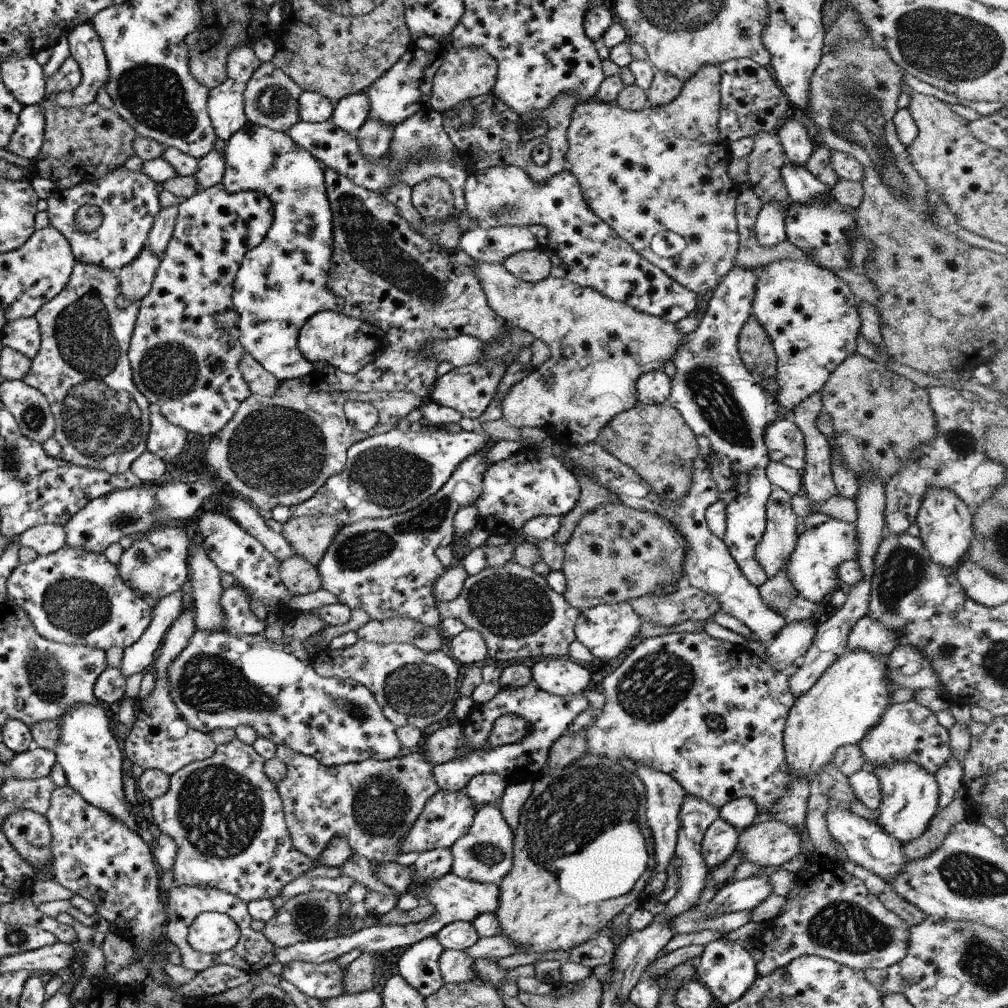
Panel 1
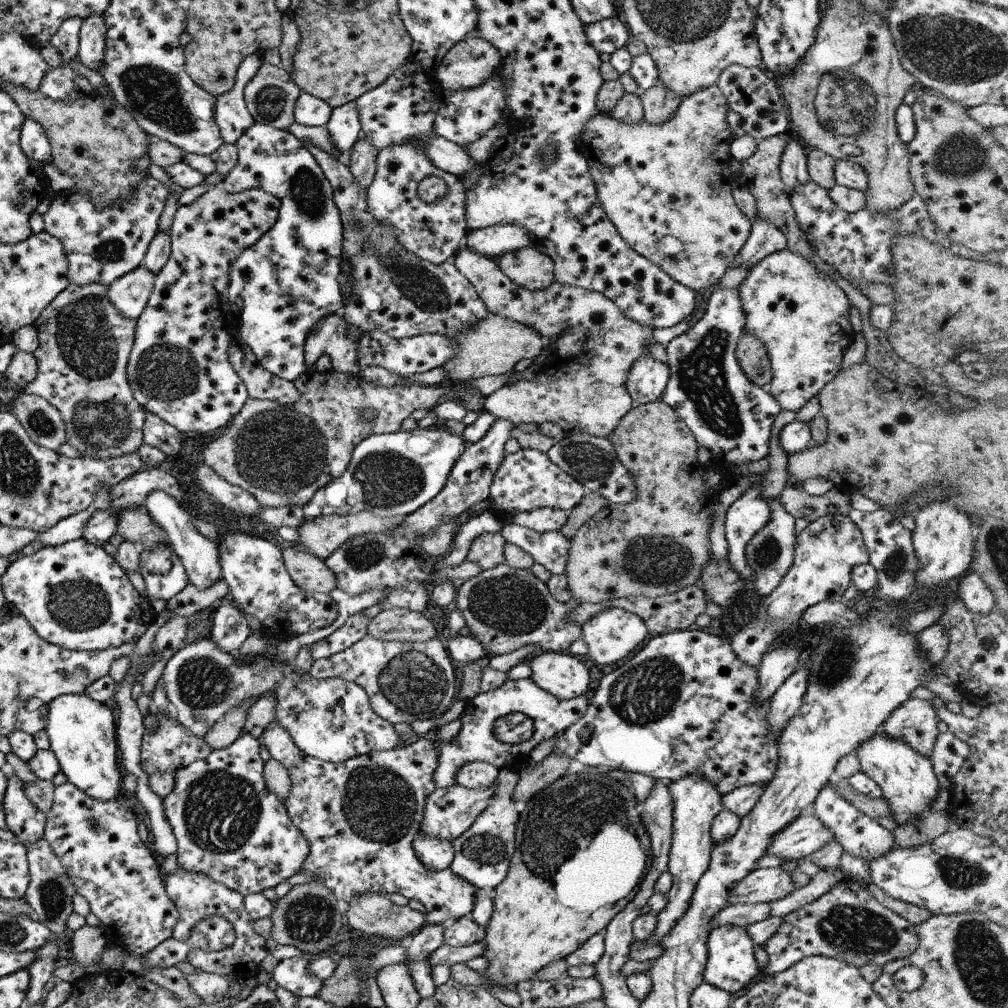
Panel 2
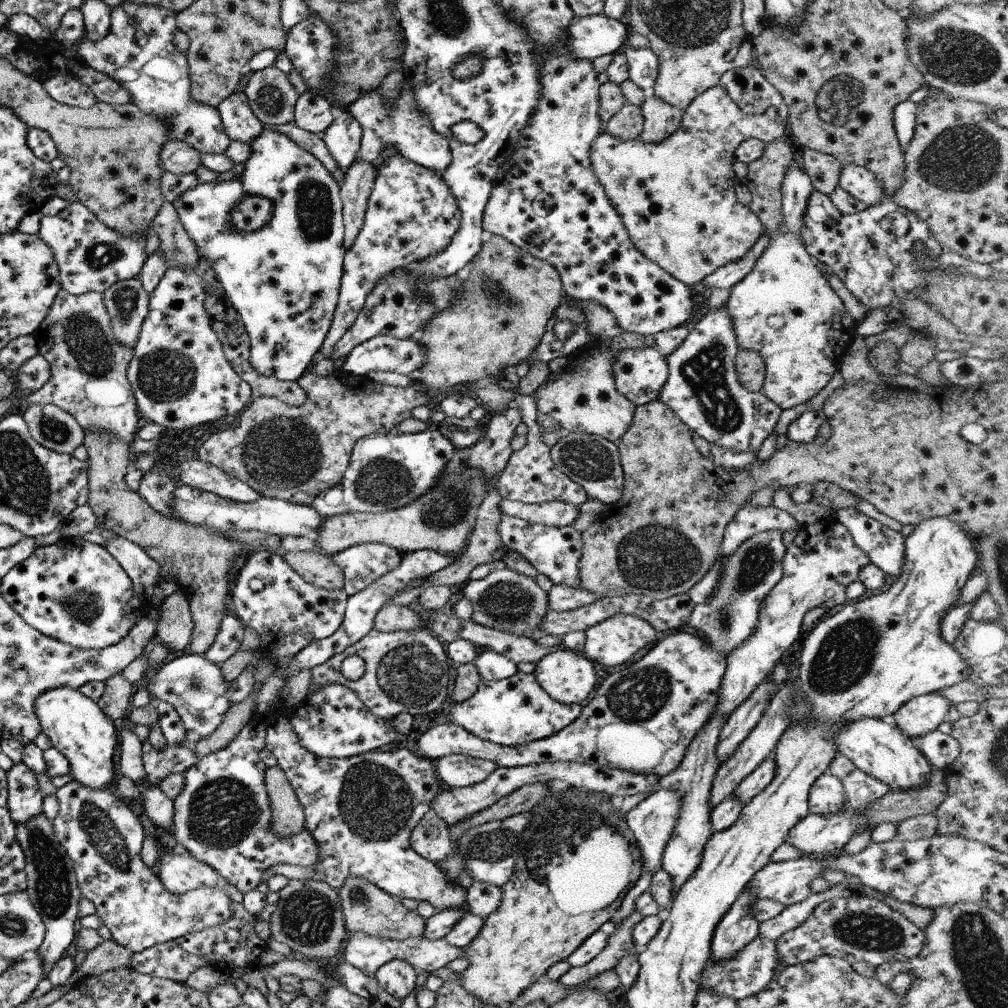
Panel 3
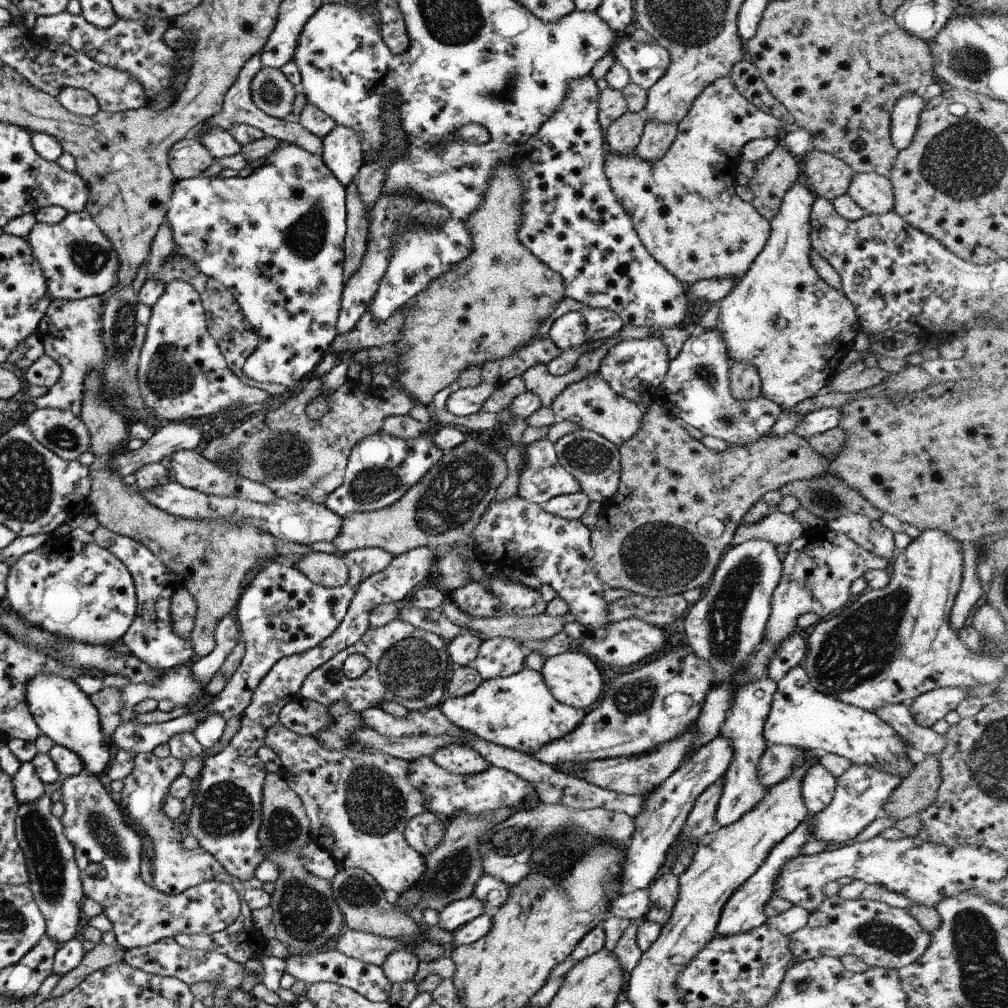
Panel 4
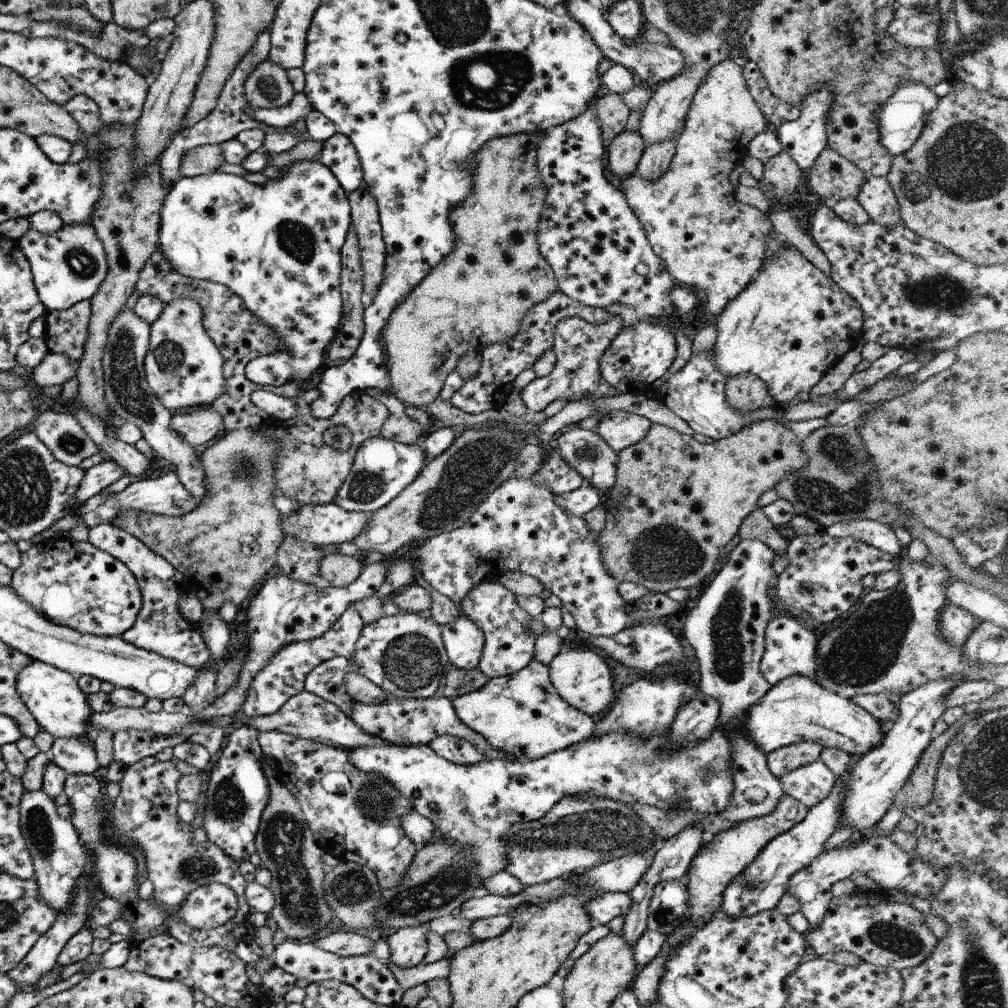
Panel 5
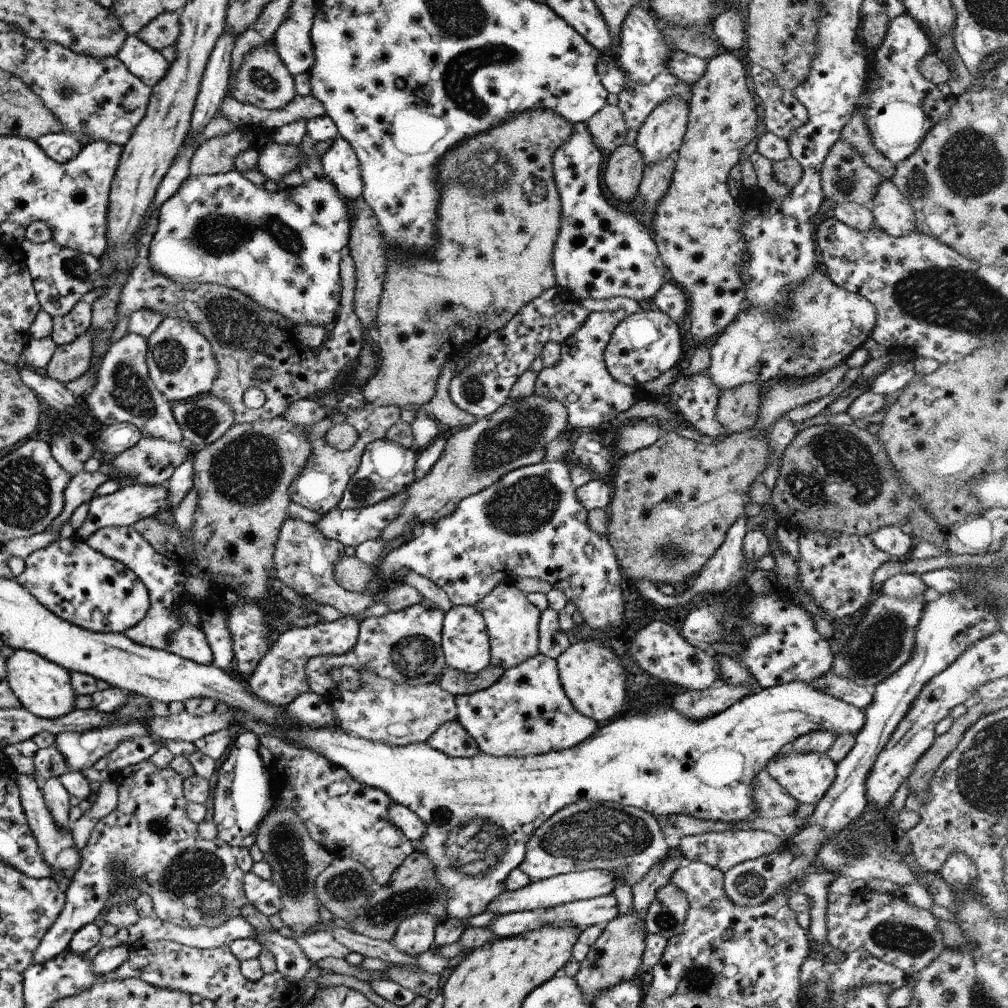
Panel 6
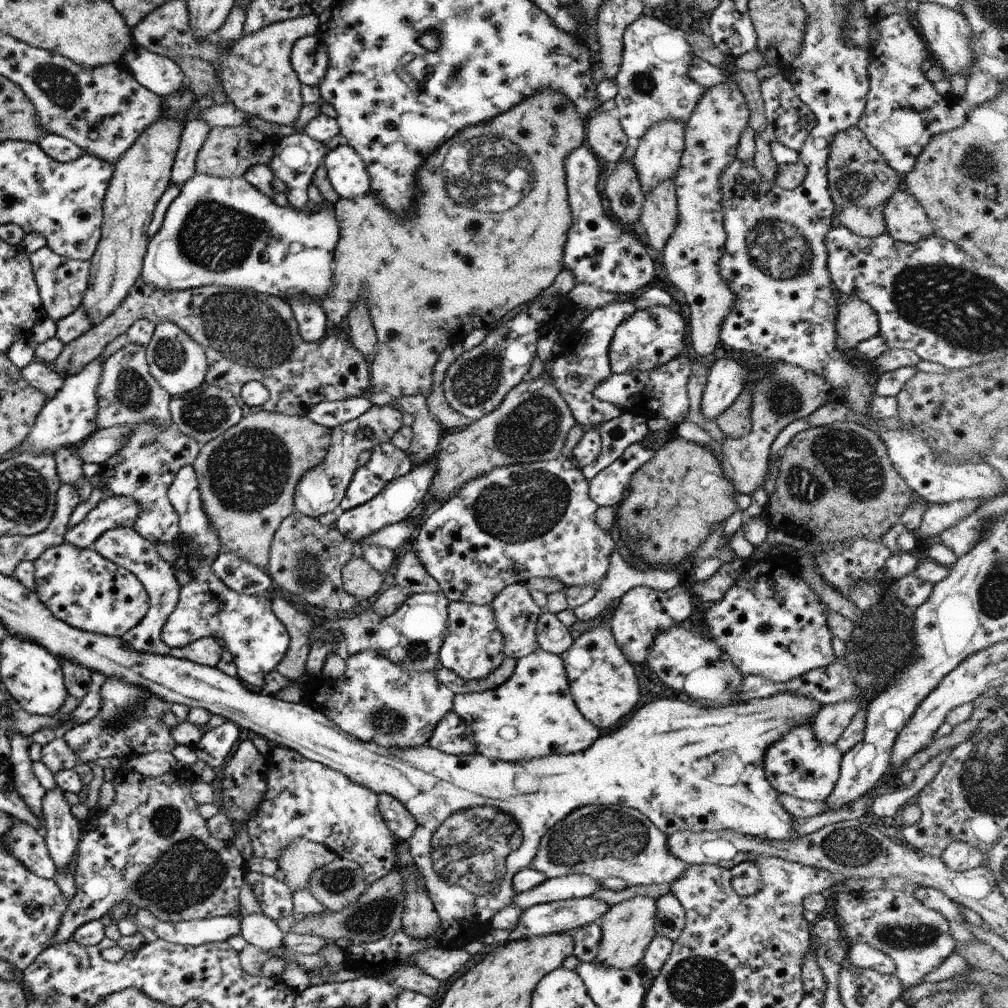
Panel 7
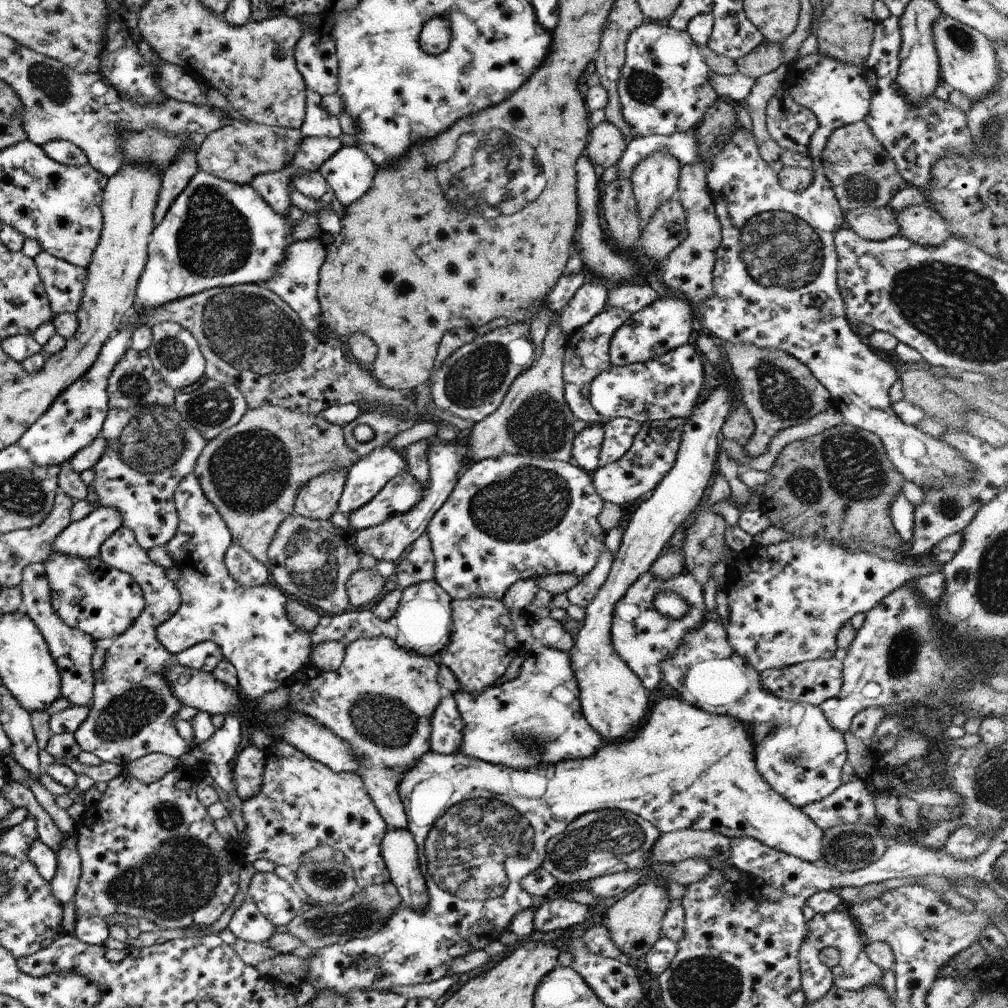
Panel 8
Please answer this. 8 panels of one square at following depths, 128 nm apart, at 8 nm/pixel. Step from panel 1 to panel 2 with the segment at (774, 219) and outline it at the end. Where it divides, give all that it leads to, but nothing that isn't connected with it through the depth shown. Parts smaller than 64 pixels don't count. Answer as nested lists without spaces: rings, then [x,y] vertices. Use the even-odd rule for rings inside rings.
[[[754,219],[751,231],[744,246],[735,256],[732,265],[745,267],[758,264],[764,257],[786,248],[786,238],[778,227],[764,219]]]

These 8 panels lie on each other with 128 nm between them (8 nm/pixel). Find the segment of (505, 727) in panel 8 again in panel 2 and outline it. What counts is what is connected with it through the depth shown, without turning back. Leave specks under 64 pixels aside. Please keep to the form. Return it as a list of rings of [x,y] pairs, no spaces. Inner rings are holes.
[[[507,679],[500,688],[480,692],[471,701],[467,702],[463,713],[459,716],[461,720],[460,730],[451,740],[451,743],[440,743],[438,747],[439,757],[433,777],[437,787],[448,788],[457,783],[456,773],[463,764],[474,761],[482,761],[496,768],[513,768],[513,762],[521,765],[528,759],[530,752],[534,750],[543,740],[556,737],[563,733],[571,724],[584,716],[589,707],[590,695],[584,694],[570,700],[560,700],[553,694],[542,690],[532,679]],[[521,712],[534,721],[534,732],[532,738],[517,745],[496,740],[493,733],[493,724],[497,718]]]

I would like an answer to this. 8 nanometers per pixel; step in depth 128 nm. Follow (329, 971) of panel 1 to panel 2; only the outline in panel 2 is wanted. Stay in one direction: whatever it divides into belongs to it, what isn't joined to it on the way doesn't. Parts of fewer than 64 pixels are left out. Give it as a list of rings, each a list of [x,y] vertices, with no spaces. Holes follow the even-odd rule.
[[[304,955],[281,960],[271,972],[271,978],[298,998],[316,997],[323,980],[310,970],[309,962],[310,958]]]

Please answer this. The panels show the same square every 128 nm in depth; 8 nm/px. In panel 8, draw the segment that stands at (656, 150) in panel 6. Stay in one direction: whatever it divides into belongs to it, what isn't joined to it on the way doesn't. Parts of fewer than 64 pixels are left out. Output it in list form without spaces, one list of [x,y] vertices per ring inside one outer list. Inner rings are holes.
[[[666,151],[649,154],[633,168],[629,179],[642,224],[676,192],[680,171],[680,161]]]

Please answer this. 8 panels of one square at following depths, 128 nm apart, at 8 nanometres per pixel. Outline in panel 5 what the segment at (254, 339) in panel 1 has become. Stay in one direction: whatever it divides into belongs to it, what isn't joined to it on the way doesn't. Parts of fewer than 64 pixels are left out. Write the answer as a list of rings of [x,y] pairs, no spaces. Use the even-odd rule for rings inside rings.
[[[318,159],[296,161],[287,170],[284,169],[278,178],[268,179],[265,184],[248,182],[241,176],[211,172],[210,174],[198,175],[195,177],[182,177],[179,182],[174,182],[170,186],[169,193],[161,208],[160,232],[158,239],[158,249],[170,262],[175,271],[181,275],[192,277],[193,279],[204,279],[227,286],[234,294],[244,301],[244,306],[264,324],[268,324],[279,342],[285,345],[286,349],[276,349],[276,352],[267,355],[257,356],[246,365],[246,378],[260,386],[268,385],[279,387],[284,383],[295,381],[300,389],[313,389],[316,386],[317,374],[321,370],[324,362],[325,351],[328,344],[336,336],[341,328],[342,297],[341,297],[341,250],[345,243],[348,229],[351,225],[351,208],[349,198],[345,190],[340,186],[336,176],[332,171],[324,166]]]

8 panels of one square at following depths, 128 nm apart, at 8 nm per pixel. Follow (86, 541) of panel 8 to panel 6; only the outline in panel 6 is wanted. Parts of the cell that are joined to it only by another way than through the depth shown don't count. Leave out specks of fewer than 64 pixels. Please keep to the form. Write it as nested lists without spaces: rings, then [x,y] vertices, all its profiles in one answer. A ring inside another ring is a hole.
[[[132,482],[112,494],[94,495],[89,500],[89,510],[84,524],[74,534],[86,541],[93,532],[102,527],[130,527],[137,520],[154,517],[160,511],[170,510],[172,510],[172,506],[167,484],[145,485]]]

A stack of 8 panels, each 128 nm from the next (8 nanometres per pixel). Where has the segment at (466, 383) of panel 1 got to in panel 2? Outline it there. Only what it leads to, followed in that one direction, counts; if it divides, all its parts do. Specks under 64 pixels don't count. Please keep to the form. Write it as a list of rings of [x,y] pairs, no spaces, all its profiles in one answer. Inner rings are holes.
[[[465,246],[460,248],[453,260],[456,268],[472,283],[490,313],[536,329],[545,341],[554,339],[554,352],[557,350],[567,352],[564,358],[554,355],[544,363],[543,370],[530,380],[523,378],[515,383],[508,383],[487,397],[476,389],[472,390],[468,387],[454,399],[461,400],[467,411],[482,412],[482,410],[486,410],[497,419],[508,420],[516,427],[521,424],[540,425],[542,422],[552,422],[552,424],[558,424],[568,435],[586,433],[607,438],[613,428],[616,428],[620,419],[633,407],[625,384],[631,366],[640,357],[648,355],[649,347],[656,344],[652,335],[654,329],[628,318],[625,312],[622,312],[612,300],[606,298],[601,292],[576,285],[560,284],[556,280],[552,281],[548,288],[535,291],[519,287],[502,272],[497,260],[473,253]]]

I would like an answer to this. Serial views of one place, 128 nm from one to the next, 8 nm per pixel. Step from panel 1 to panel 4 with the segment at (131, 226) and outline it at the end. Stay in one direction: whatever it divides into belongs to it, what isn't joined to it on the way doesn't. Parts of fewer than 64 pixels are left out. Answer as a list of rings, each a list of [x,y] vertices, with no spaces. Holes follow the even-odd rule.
[[[86,209],[68,213],[56,224],[37,222],[27,241],[47,276],[47,287],[53,299],[76,300],[102,296],[117,284],[120,266],[118,253]]]

